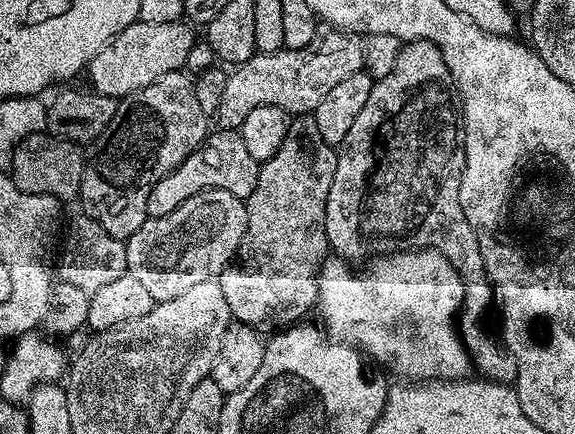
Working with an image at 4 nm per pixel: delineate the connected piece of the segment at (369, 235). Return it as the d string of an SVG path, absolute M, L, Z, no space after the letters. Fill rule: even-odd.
M424 39L404 42L401 53L397 53L397 62L393 65L392 71L385 77L381 77L372 82L369 101L365 101L365 105L361 108L360 115L354 119L349 133L345 133L345 141L339 144L337 148L337 173L333 173L333 185L329 185L329 197L325 201L325 233L327 234L327 245L338 258L344 261L356 261L355 259L367 261L372 257L386 257L392 253L410 251L412 249L440 251L440 253L451 262L453 269L463 279L464 300L461 308L461 318L458 320L457 326L463 336L463 344L466 345L467 352L471 354L471 362L474 370L478 372L482 378L490 382L511 385L514 384L515 374L517 373L515 359L511 356L510 351L501 345L498 338L490 339L490 337L487 336L486 329L483 328L483 318L486 317L487 310L489 310L490 307L492 310L493 307L493 288L487 276L485 261L481 257L481 245L477 241L475 231L469 225L469 221L461 209L459 190L461 189L461 177L463 176L464 169L465 141L463 140L461 104L459 101L459 93L455 89L455 82L449 73L449 65L445 65L445 57L441 57L441 49L437 49L437 45L433 45Z

